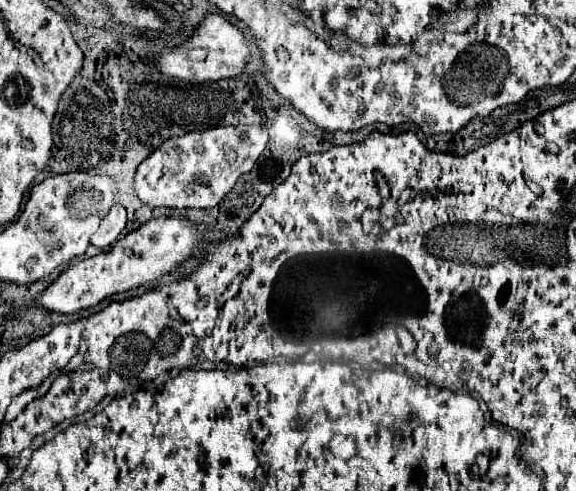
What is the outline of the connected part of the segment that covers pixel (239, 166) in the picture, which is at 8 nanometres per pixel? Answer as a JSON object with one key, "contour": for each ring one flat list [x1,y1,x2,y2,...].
{"contour":[[221,125,167,139,139,165,135,195,149,207,211,209,233,189,239,175,253,169,265,147,267,131,261,125]]}

